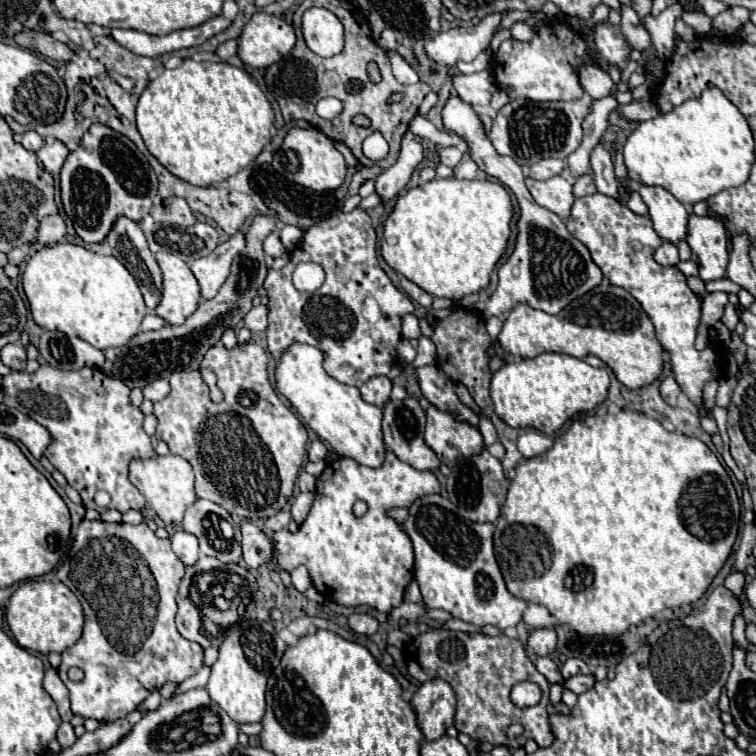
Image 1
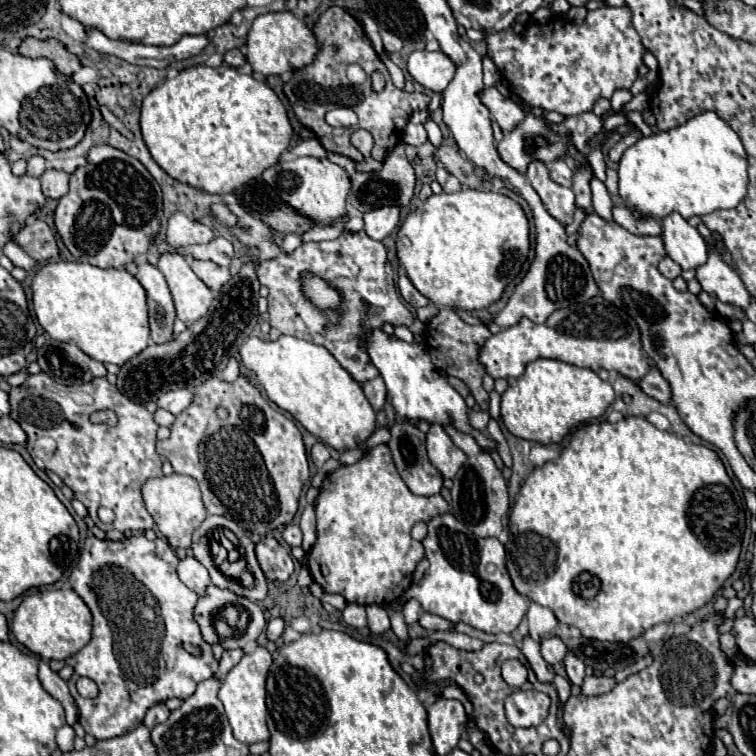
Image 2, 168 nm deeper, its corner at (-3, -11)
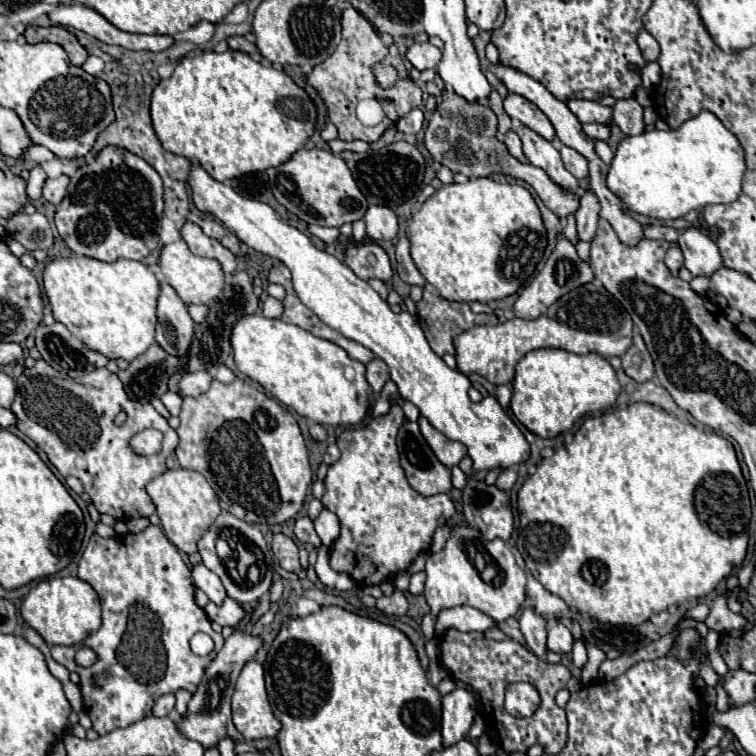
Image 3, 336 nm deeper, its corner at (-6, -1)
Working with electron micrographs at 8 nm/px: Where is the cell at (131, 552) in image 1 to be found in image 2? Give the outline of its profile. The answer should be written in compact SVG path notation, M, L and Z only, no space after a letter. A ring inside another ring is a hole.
M88 535L78 567L70 573L72 589L84 599L94 615L92 641L64 661L50 661L50 667L54 671L60 671L64 665L74 667L74 675L68 681L68 687L78 705L78 721L86 729L86 733L94 735L96 739L110 739L136 729L150 707L170 697L188 699L196 691L196 685L214 675L218 669L212 647L202 639L200 627L194 619L194 605L198 595L192 589L184 587L184 583L178 579L176 567L178 557L164 537L156 537L154 541L150 541L144 535L138 535L124 541L100 541L94 535ZM184 643L200 645L202 657L192 657L182 647ZM78 677L94 679L100 687L100 695L96 699L80 697L74 687Z

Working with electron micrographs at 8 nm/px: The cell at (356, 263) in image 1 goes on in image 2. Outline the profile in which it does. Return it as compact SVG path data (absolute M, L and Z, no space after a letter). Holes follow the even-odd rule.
M364 231L354 235L342 233L334 241L302 243L292 253L282 253L276 259L262 261L256 273L260 285L268 287L268 321L272 325L270 339L276 339L280 335L294 335L310 343L322 345L358 383L364 383L378 375L366 351L360 349L360 335L364 335L368 325L374 325L374 321L380 323L380 327L386 321L392 325L410 325L414 321L412 313L400 301L394 289L394 273L388 263L384 245L380 241L370 239ZM302 271L312 271L322 279L326 279L328 283L332 283L334 287L340 287L344 291L342 313L318 311L302 295L300 289Z

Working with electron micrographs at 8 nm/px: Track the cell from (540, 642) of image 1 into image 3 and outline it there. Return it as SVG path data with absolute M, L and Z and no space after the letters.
M557 621L549 627L549 635L547 635L547 649L555 651L555 653L571 653L573 647L573 637L569 633L569 629Z

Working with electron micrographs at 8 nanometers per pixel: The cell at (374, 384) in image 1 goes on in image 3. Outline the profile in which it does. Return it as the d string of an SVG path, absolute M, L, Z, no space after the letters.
M373 359L371 363L367 363L367 381L371 385L373 395L379 395L383 385L389 381L389 369L381 359Z

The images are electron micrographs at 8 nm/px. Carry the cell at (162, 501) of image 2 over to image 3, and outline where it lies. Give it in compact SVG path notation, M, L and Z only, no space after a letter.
M181 467L169 469L147 483L147 493L157 507L157 515L161 519L161 527L167 539L187 555L195 553L199 537L207 531L207 525L211 525L211 521L215 521L215 517L221 513L215 491L205 481L205 477L197 471L189 471Z

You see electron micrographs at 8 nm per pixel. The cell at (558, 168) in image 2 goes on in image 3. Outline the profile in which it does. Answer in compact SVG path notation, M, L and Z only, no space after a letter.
M561 147L559 149L559 153L561 153L561 159L563 159L563 165L565 165L565 169L571 173L571 175L575 175L577 179L585 179L587 177L587 159L583 157L583 155L579 155L575 149L571 149L571 147Z

